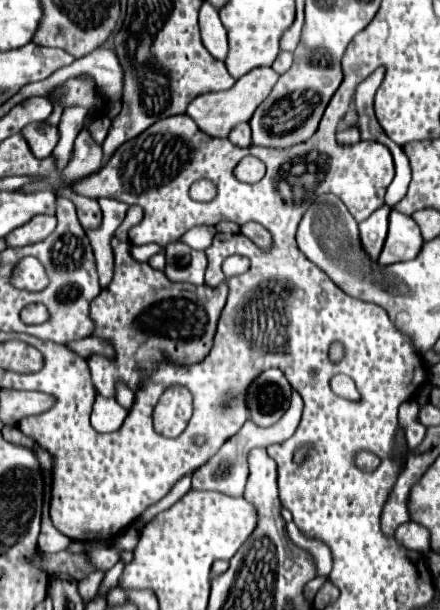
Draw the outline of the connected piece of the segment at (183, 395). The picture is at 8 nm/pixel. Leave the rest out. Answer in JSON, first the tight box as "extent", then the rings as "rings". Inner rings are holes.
{"extent":[153,386,191,436],"rings":[[[171,386],[153,410],[153,426],[161,436],[179,436],[191,418],[191,410],[191,392],[183,386]]]}

